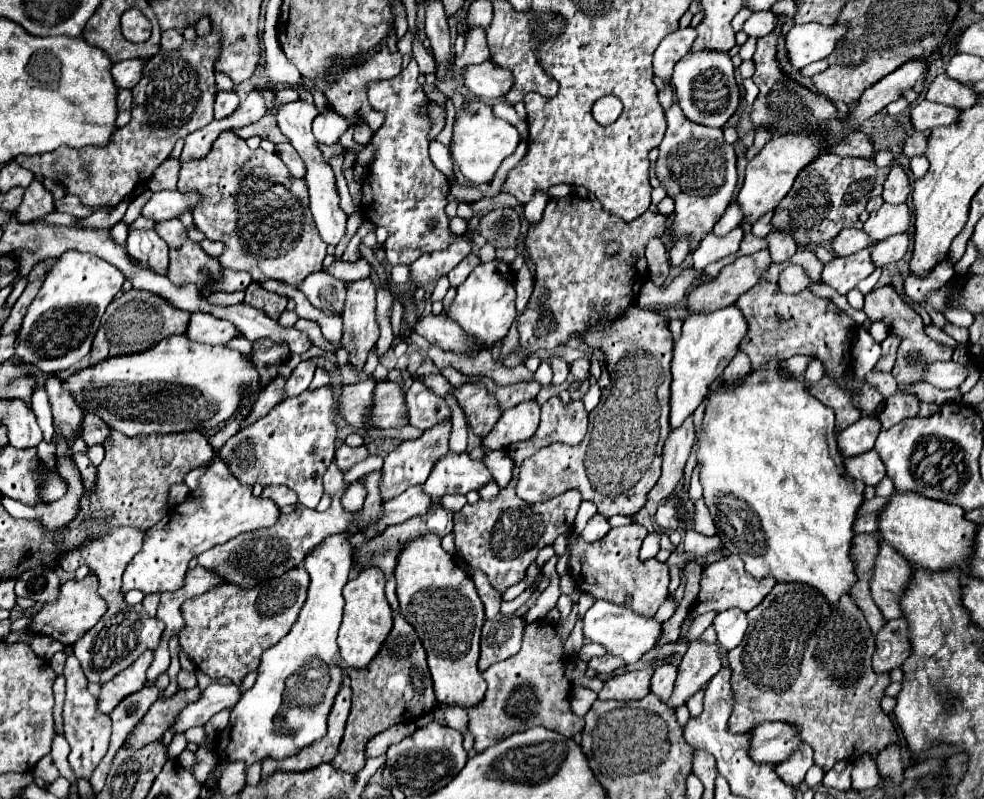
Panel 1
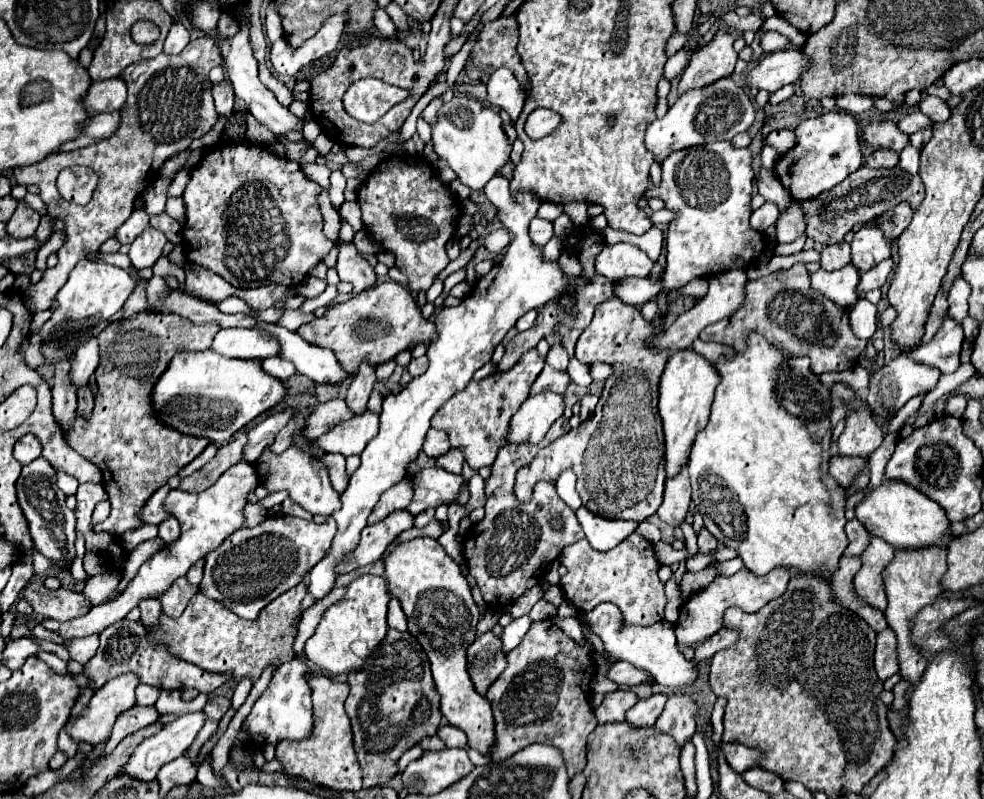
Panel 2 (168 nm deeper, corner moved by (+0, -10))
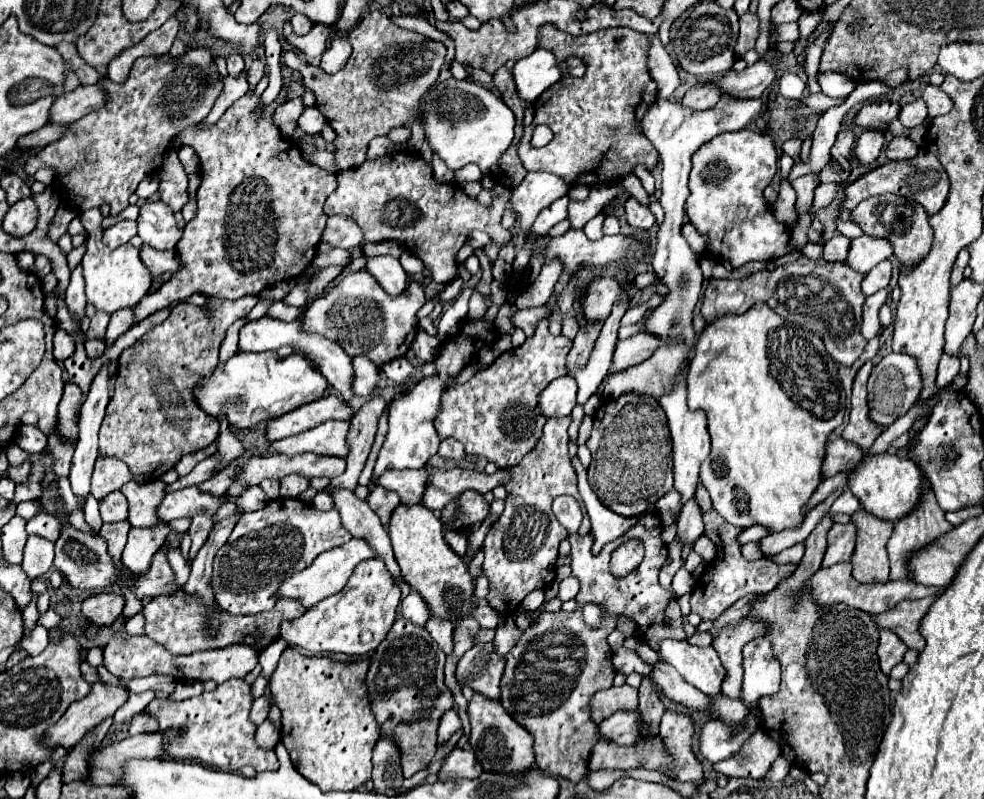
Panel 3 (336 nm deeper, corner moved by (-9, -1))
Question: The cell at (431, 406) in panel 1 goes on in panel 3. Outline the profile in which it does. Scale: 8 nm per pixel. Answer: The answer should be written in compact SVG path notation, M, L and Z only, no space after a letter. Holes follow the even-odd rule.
M443 439L441 445L439 445L439 455L445 457L445 459L463 459L465 457L465 449L459 441L453 441L453 439Z

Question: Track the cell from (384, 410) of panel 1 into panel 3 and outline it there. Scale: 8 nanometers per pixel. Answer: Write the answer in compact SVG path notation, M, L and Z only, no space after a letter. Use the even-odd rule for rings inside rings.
M327 421L305 433L279 439L271 443L267 451L271 455L285 455L287 459L293 459L295 455L303 455L303 453L345 457L347 455L347 441L345 441L347 431L349 431L349 421Z

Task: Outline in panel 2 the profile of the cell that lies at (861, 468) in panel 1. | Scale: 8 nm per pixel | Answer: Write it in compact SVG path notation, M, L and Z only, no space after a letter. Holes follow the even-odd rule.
M832 456L832 460L830 460L830 474L832 474L832 476L836 478L836 482L842 484L844 488L852 486L852 482L856 480L856 476L860 476L864 468L866 468L866 460L862 460L862 458Z

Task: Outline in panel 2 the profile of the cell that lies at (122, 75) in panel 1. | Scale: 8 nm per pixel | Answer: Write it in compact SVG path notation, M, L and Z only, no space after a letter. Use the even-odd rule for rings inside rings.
M122 78L92 82L84 104L90 108L90 114L98 114L106 110L120 110L126 102L126 92L128 88Z

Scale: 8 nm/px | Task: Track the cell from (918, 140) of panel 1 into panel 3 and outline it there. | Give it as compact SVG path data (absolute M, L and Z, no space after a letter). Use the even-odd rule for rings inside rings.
M873 101L865 103L857 115L853 117L851 125L859 129L889 129L889 121L899 115L901 105L899 103L889 103L889 101Z

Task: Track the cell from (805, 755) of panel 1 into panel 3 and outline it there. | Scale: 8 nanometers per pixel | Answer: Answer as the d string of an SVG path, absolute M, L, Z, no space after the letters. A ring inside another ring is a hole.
M759 727L735 755L715 763L713 769L725 777L763 779L773 765L773 743L775 739Z

